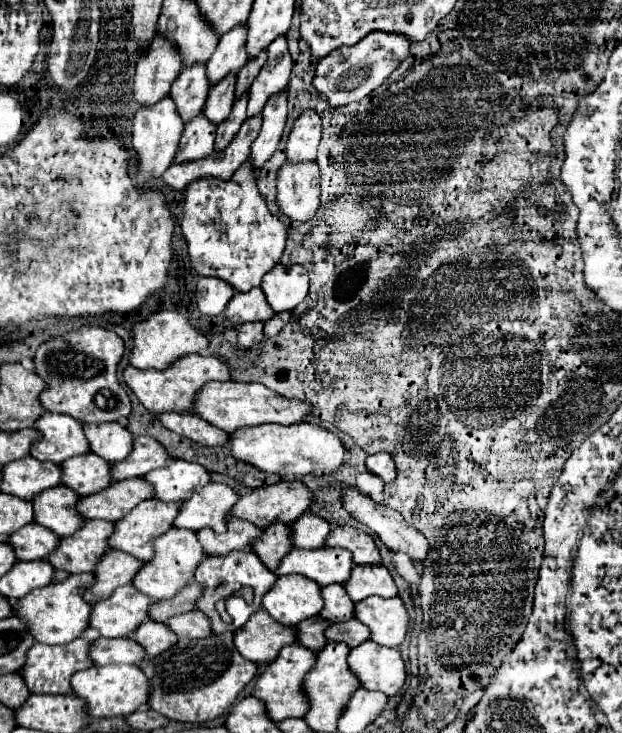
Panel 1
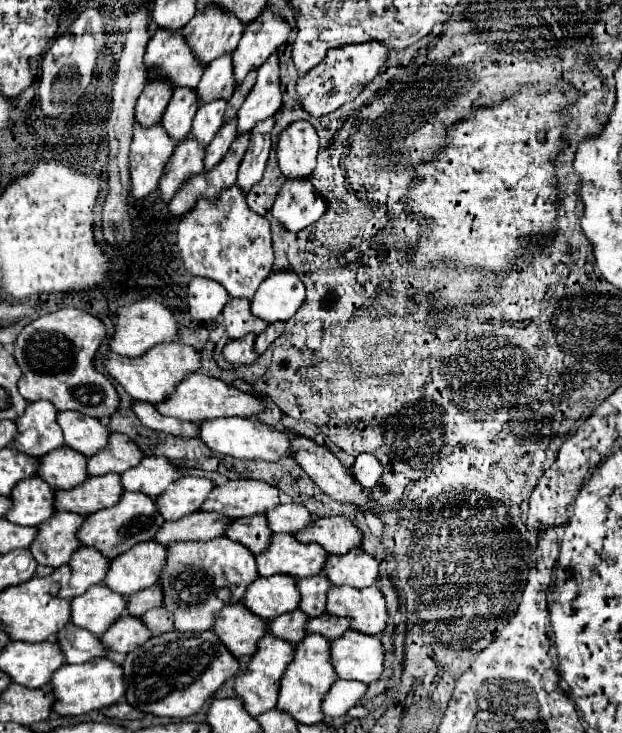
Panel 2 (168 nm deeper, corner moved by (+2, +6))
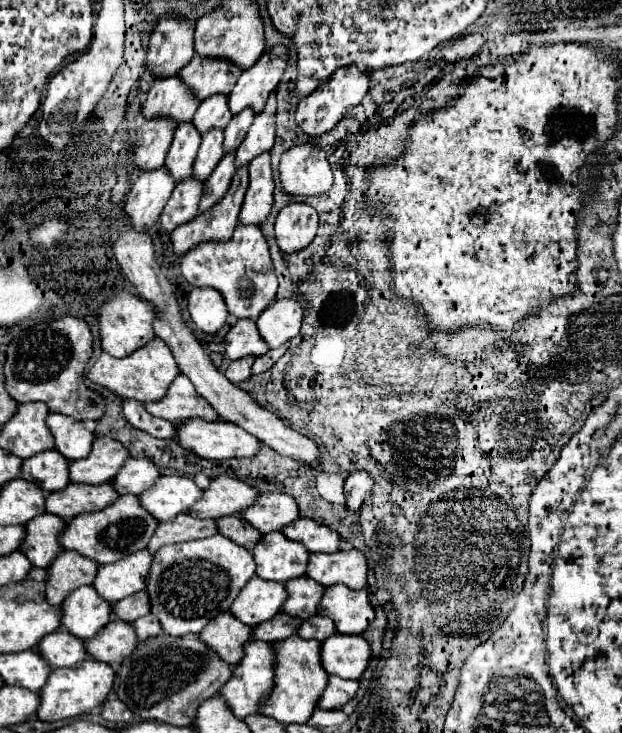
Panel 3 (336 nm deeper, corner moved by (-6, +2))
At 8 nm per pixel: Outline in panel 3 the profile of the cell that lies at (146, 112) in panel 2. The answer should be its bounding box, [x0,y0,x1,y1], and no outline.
[132,116,178,170]

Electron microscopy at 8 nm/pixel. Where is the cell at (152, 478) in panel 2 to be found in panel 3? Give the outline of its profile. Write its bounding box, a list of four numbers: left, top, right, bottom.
[114,458,162,494]

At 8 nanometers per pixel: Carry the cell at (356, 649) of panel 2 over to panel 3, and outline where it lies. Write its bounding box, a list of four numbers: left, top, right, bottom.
[322,634,372,680]

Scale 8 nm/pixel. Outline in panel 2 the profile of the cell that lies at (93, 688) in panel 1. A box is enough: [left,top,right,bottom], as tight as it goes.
[52,658,126,716]

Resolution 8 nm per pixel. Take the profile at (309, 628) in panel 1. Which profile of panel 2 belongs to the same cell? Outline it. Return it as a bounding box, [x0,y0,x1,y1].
[268,610,308,642]

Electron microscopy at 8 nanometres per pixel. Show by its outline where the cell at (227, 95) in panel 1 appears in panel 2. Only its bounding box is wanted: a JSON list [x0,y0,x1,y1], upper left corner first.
[192,100,226,146]

